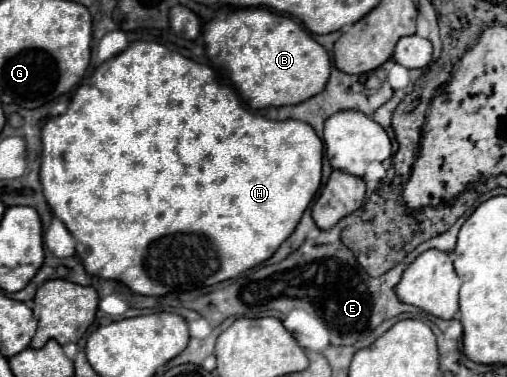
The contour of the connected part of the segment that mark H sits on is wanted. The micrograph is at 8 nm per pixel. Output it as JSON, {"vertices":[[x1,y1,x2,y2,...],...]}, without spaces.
{"vertices":[[132,42,122,54,100,64,94,74,78,86,72,96,68,110,56,118,50,118,42,128,42,166,40,182,44,188,46,202,50,204,56,218,64,222,70,234,76,238,76,254,80,256,88,274,120,280,132,292,142,296,164,296,174,290,194,290,198,286,212,286,242,274,268,260,278,246,294,232,304,210,312,202,322,178,322,150,324,144,316,136,310,124,300,120,274,122,246,110,240,104,238,94,228,86,214,80,214,72,198,62,184,58,178,52,168,50,158,42]]}

